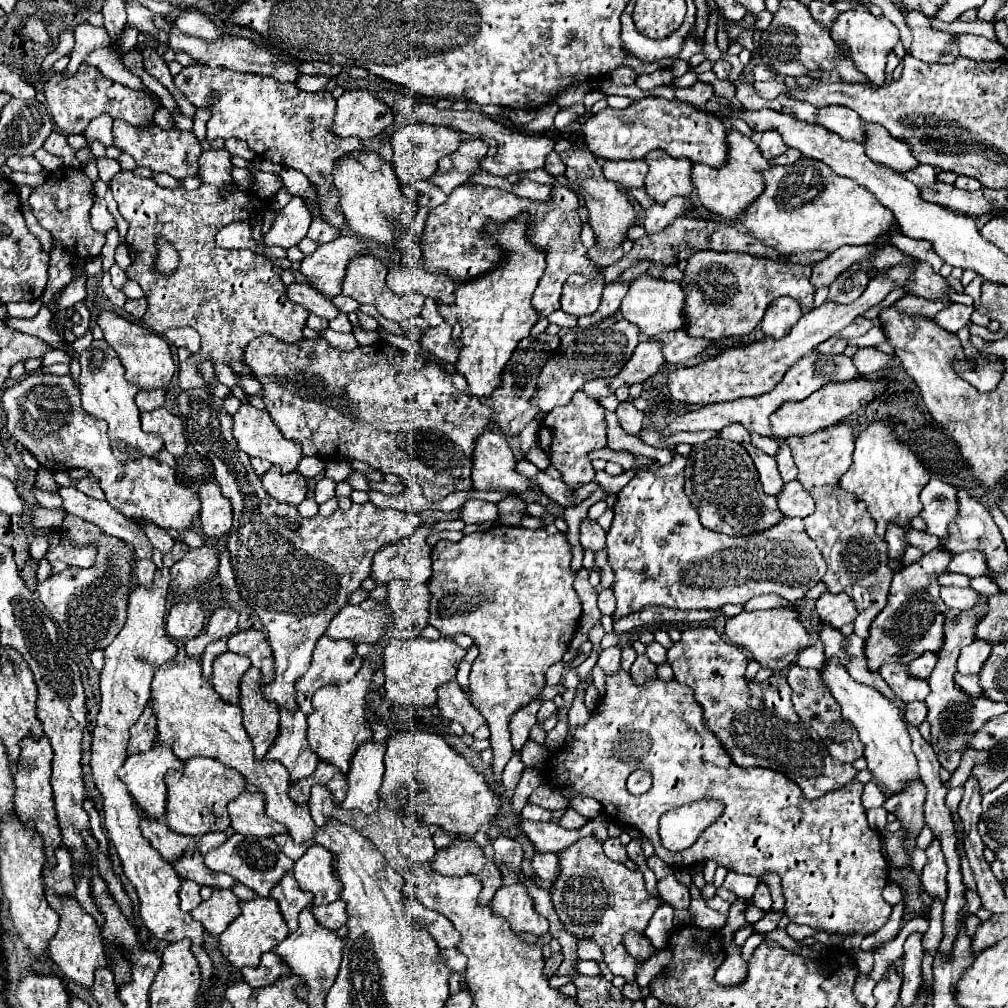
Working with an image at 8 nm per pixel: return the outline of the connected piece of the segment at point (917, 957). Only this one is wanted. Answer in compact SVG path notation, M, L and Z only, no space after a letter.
M919 932L909 934L903 946L903 966L901 966L901 992L899 998L905 1006L911 1006L913 1000L917 998L923 978L921 978L921 958L923 958L923 946L921 946L921 936Z

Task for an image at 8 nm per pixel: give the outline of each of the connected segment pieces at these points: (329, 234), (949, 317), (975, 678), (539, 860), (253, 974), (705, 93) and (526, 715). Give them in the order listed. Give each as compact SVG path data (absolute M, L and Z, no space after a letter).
M302 197L303 201L306 204L307 208L311 212L311 216L313 216L313 222L311 222L311 228L309 228L309 234L307 234L307 238L311 238L311 240L315 240L317 244L325 244L325 242L331 242L331 240L335 240L335 238L339 238L339 230L335 228L335 226L331 226L331 224L327 224L321 216L319 216L319 212L312 208L311 202L309 199Z
M951 304L951 306L945 308L943 312L939 312L939 314L935 316L935 320L937 320L937 324L941 324L943 328L947 328L949 332L955 334L959 328L963 328L963 326L969 322L973 310L975 310L973 306Z
M955 672L953 680L955 680L957 688L961 688L961 692L965 692L967 696L971 696L971 698L983 698L983 696L985 696L983 688L979 686L979 674L969 674L969 676L965 676L965 674L961 674L961 672Z
M537 852L531 860L533 874L539 876L543 882L553 882L553 876L557 876L557 854L543 854Z
M265 952L261 956L257 968L241 968L241 976L251 988L261 988L261 986L273 984L273 982L277 982L277 978L281 974L289 974L289 972L285 972L285 964L281 964L281 960L277 960L277 956L273 956L273 952Z
M695 82L689 88L675 90L675 100L687 102L687 104L693 104L693 106L699 106L699 108L703 108L709 102L711 96L713 96L713 86L703 84L703 82Z
M533 700L529 706L521 708L521 712L513 714L513 720L511 720L509 728L511 728L511 742L513 742L515 754L521 752L523 744L527 742L529 730L537 722L537 710L539 710L539 706L541 706L541 702L539 700Z

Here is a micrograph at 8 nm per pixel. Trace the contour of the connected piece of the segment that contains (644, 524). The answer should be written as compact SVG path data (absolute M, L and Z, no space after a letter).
M673 454L673 460L657 470L637 470L629 484L617 494L617 504L613 506L615 516L607 534L607 562L615 572L613 594L617 600L613 618L617 620L631 612L639 612L647 604L677 610L715 610L725 604L745 604L759 594L777 594L785 600L801 600L825 574L821 552L809 540L803 520L781 518L775 526L741 538L711 532L701 526L697 510L683 492L683 468L686 464L686 457Z

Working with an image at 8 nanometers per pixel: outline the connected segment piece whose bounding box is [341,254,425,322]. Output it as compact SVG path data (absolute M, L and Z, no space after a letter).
M361 254L361 256L355 256L349 264L347 264L347 270L345 270L345 278L343 278L343 290L341 294L343 296L349 296L353 300L357 300L359 304L373 304L379 314L391 322L403 322L407 318L413 318L421 312L423 308L423 300L425 298L407 298L407 296L399 296L399 294L393 294L389 288L387 288L387 268L383 266L381 260L377 260L375 256L371 254Z

